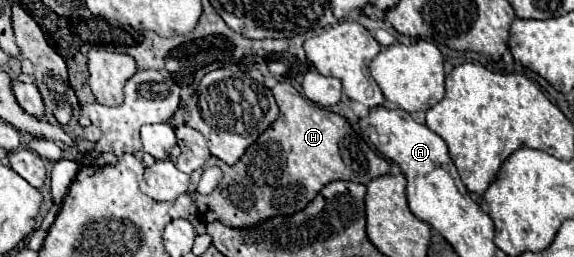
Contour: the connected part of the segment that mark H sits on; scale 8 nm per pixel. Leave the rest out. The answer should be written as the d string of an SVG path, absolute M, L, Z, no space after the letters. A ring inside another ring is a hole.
M289 82L277 84L271 92L281 108L283 122L273 122L233 166L227 166L219 158L211 156L207 164L219 166L223 170L223 180L209 196L195 194L195 184L201 178L201 168L191 174L189 192L193 194L199 214L205 222L219 220L225 226L249 228L261 224L271 216L289 216L301 212L309 202L313 202L323 186L333 180L353 180L367 184L367 178L357 174L351 166L341 166L343 158L339 140L361 138L341 114L329 112L309 102L309 98L303 98Z

